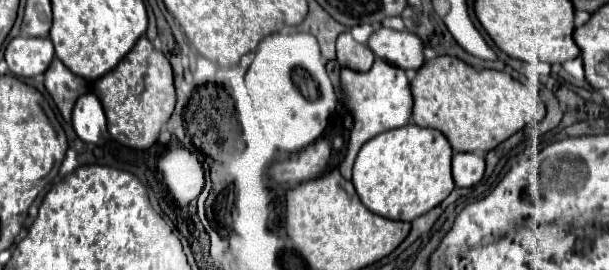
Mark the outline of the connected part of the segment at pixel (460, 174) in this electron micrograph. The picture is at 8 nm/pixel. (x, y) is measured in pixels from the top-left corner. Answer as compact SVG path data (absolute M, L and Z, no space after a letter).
M455 154L453 156L453 180L459 188L467 188L477 184L485 172L483 154Z

